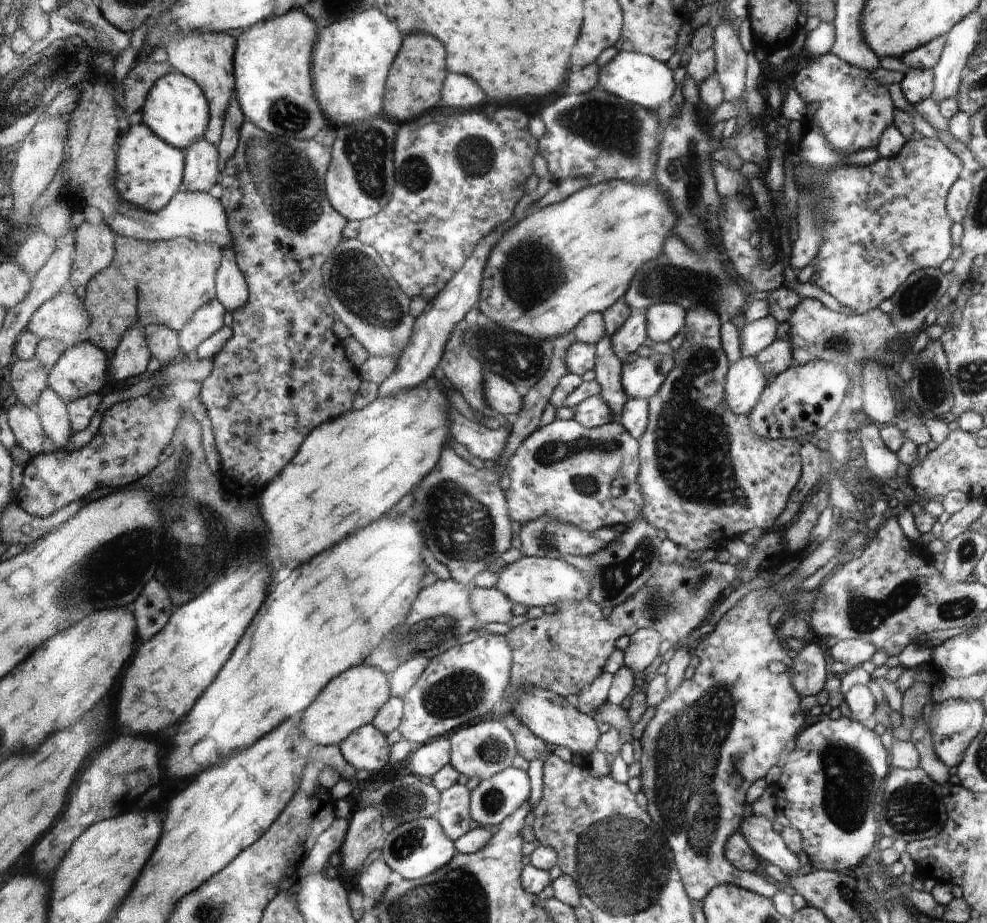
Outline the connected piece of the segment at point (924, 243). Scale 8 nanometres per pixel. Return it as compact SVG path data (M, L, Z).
M907 139L902 150L892 158L879 158L868 166L860 167L840 161L828 174L826 190L830 194L830 202L826 204L826 212L830 224L822 226L824 242L813 259L811 282L836 298L845 311L858 315L878 309L878 305L890 298L910 274L924 266L934 266L936 269L948 258L948 254L952 254L952 222L946 214L946 194L950 194L951 187L958 179L967 175L960 157L940 139Z

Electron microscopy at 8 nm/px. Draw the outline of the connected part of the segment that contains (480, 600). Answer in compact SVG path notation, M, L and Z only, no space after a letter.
M495 586L492 588L475 587L472 590L472 608L479 624L507 623L512 617L511 600Z

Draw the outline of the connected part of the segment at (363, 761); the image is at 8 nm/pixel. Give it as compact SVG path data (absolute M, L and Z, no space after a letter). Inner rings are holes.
M370 723L351 732L339 748L350 766L374 774L374 770L386 766L390 744L380 729Z

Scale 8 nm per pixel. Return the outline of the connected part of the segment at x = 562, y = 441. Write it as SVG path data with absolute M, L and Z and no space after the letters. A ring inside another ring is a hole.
M555 419L545 427L538 427L522 444L520 444L520 448L518 448L518 450L512 455L512 458L508 460L508 464L504 467L504 472L506 472L508 478L510 478L510 486L508 486L506 492L508 508L511 509L512 522L518 522L518 524L521 525L532 522L532 520L538 520L538 518L542 518L542 516L548 516L550 520L566 522L566 524L578 526L580 530L588 530L588 532L592 532L599 528L618 526L618 524L628 526L631 523L634 523L634 520L639 518L643 512L643 495L642 489L639 487L639 441L637 441L635 437L633 437L619 422L606 423L604 426L598 428L586 428L583 424L578 424L574 419ZM618 478L626 480L628 486L626 486L626 490L624 490L620 496L612 496L612 482L618 480Z

